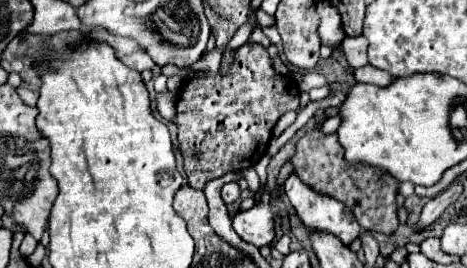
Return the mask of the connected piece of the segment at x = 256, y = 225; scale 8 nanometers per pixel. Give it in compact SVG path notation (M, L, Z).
M265 185L261 202L247 212L239 212L233 218L233 230L249 244L261 248L271 246L275 240L275 216L269 205L270 192Z

